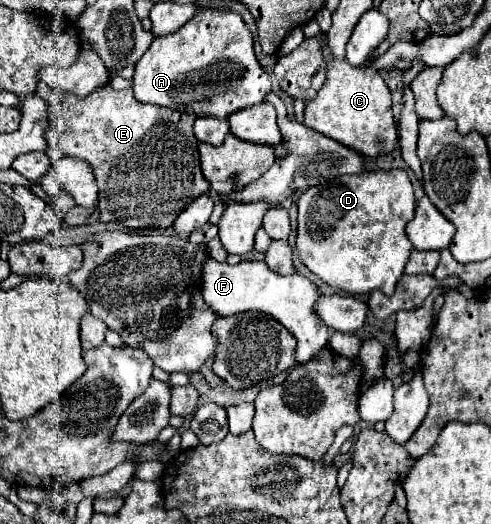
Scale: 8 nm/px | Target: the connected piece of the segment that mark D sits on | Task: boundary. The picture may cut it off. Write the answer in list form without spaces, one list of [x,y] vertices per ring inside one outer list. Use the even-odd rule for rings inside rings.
[[[403,169],[341,175],[309,187],[297,201],[297,249],[311,273],[347,293],[375,289],[393,295],[413,249],[405,225],[415,217],[415,195]]]

